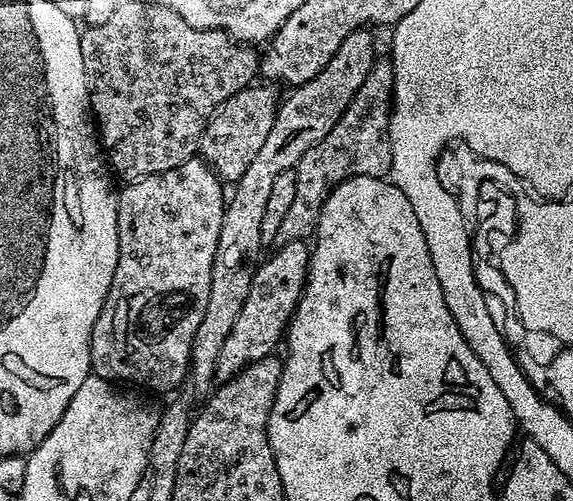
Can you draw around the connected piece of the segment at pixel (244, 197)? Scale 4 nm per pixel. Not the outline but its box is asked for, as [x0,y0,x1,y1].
[190,28,378,398]

